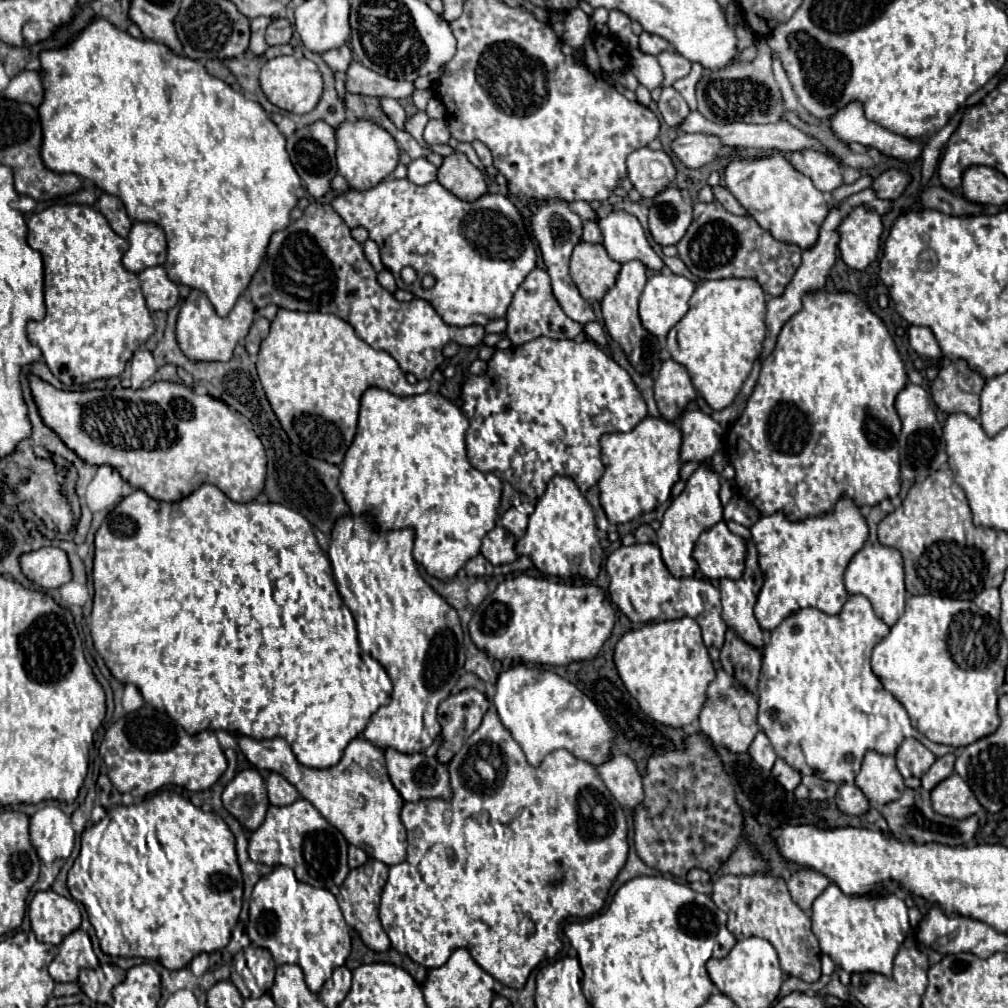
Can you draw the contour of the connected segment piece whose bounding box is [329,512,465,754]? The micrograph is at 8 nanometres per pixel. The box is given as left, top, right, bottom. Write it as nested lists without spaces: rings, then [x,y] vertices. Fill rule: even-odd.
[[[371,512],[361,516],[345,514],[337,520],[329,542],[329,560],[333,564],[339,594],[357,622],[357,638],[361,650],[369,652],[383,664],[393,680],[393,694],[387,706],[381,706],[367,724],[363,736],[379,748],[395,748],[405,754],[415,754],[433,744],[441,726],[437,722],[437,706],[451,694],[455,682],[463,674],[465,646],[461,620],[453,606],[445,602],[419,574],[417,562],[411,556],[415,544],[415,530],[379,530]]]

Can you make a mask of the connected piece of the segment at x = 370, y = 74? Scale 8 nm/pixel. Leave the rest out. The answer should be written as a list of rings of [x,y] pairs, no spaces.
[[[353,60],[347,68],[347,80],[345,80],[345,90],[351,94],[363,94],[363,96],[375,96],[375,98],[407,98],[413,94],[413,84],[405,80],[391,80],[387,76],[381,76],[361,62]]]

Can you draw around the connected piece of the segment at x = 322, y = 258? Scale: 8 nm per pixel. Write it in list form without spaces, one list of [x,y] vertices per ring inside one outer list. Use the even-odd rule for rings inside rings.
[[[311,202],[299,220],[293,220],[285,230],[279,230],[271,236],[267,256],[261,262],[259,270],[253,274],[247,292],[257,308],[277,304],[285,310],[329,312],[347,320],[355,328],[359,338],[363,338],[371,348],[389,352],[397,360],[399,368],[403,372],[415,374],[417,380],[429,380],[431,374],[439,368],[439,364],[443,362],[441,348],[445,344],[457,342],[463,346],[477,346],[483,342],[485,336],[485,328],[477,326],[449,328],[449,324],[445,324],[441,316],[437,316],[437,312],[433,312],[433,308],[425,304],[425,300],[415,298],[413,302],[399,302],[389,290],[385,290],[377,282],[377,272],[365,258],[363,246],[351,236],[351,228],[339,218],[339,214],[329,204],[319,202]]]

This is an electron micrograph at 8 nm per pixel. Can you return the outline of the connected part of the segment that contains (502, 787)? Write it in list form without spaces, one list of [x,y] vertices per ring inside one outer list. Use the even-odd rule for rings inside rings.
[[[493,708],[485,714],[479,730],[475,730],[471,734],[471,738],[465,740],[461,750],[451,758],[449,778],[451,778],[451,790],[453,790],[451,800],[431,798],[431,800],[403,804],[401,822],[407,832],[409,848],[407,848],[407,858],[403,862],[389,866],[389,878],[387,878],[387,884],[383,886],[381,906],[379,906],[381,924],[391,940],[392,948],[401,954],[411,956],[413,962],[417,962],[429,970],[443,966],[455,948],[467,948],[471,952],[471,956],[475,958],[475,962],[487,974],[491,974],[495,980],[499,980],[501,984],[505,984],[509,988],[523,988],[531,970],[535,966],[539,966],[543,960],[555,958],[555,954],[561,950],[561,940],[557,934],[559,924],[569,916],[581,916],[581,918],[593,916],[603,908],[607,892],[627,860],[627,848],[629,848],[627,846],[627,818],[623,814],[621,804],[617,804],[617,800],[613,800],[613,794],[601,782],[597,770],[589,762],[577,760],[571,752],[555,750],[549,756],[545,756],[545,760],[537,768],[531,766],[525,760],[525,754],[519,748],[519,744],[513,740],[511,732],[501,724],[501,720]],[[447,808],[451,808],[451,812],[453,812],[451,824],[445,824],[445,820],[443,820],[443,812]]]

